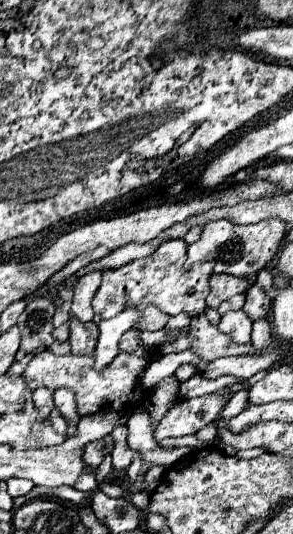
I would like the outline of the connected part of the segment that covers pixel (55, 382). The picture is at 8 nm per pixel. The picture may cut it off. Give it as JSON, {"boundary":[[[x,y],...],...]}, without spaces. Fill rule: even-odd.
{"boundary":[[[137,348],[135,352],[121,352],[101,372],[93,368],[93,358],[73,356],[73,354],[55,356],[53,352],[43,350],[33,356],[33,360],[29,362],[23,376],[25,376],[31,390],[35,390],[41,384],[51,390],[55,390],[59,386],[71,386],[71,390],[75,392],[79,416],[97,414],[103,410],[113,410],[113,412],[121,412],[121,414],[129,416],[129,414],[149,406],[151,390],[143,386],[143,376],[145,376],[147,364],[149,364],[149,352],[145,348]]]}

